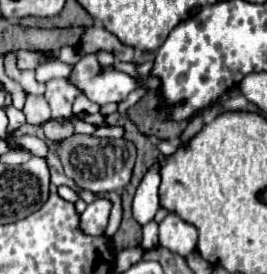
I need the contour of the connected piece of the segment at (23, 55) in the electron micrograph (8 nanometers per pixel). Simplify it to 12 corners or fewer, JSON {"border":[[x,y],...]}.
{"border":[[36,50],[18,52],[18,68],[34,70],[40,64]]}

